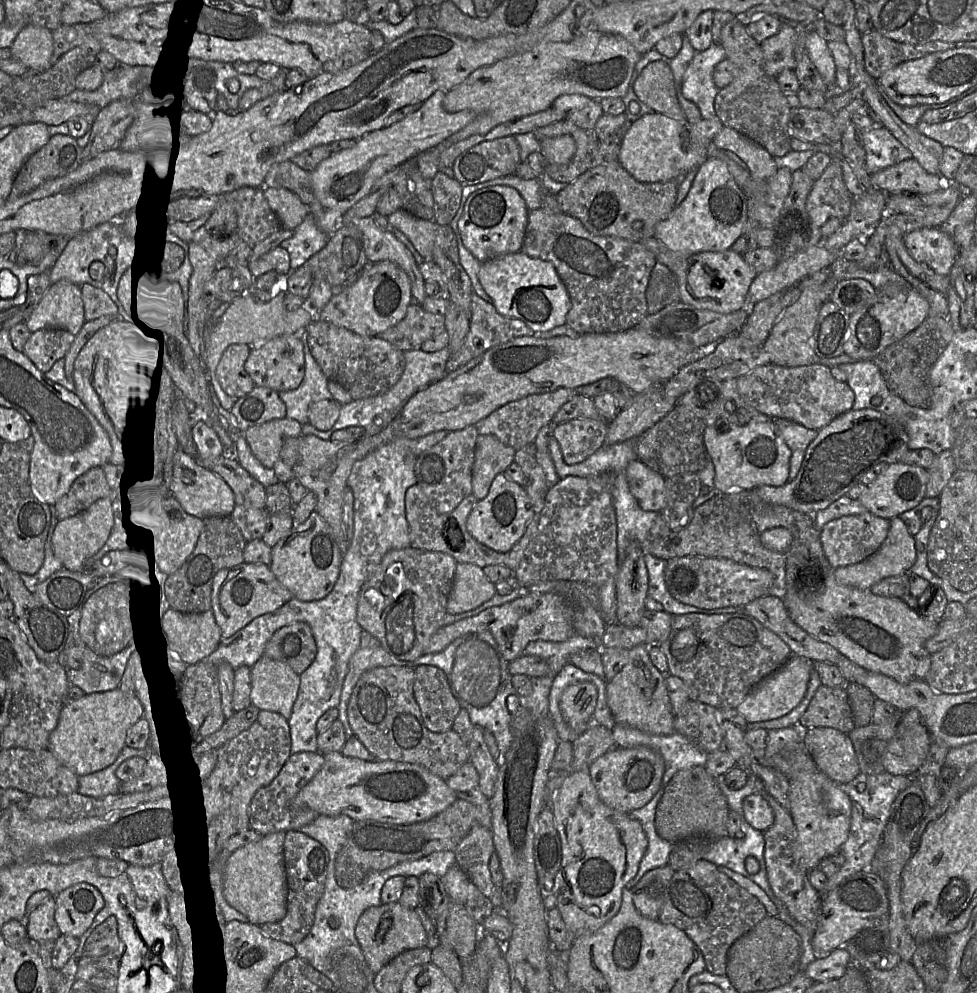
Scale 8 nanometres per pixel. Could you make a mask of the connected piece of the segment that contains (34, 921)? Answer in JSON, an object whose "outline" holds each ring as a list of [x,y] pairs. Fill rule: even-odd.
{"outline":[[[50,896],[27,915],[24,924],[33,943],[55,942],[61,935],[55,922],[55,897]]]}

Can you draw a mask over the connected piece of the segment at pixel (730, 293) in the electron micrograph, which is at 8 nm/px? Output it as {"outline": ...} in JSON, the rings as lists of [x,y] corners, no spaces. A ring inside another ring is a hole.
{"outline":[[[655,237],[645,239],[641,244],[655,255],[658,262],[669,268],[677,281],[680,299],[684,303],[721,314],[748,306],[748,291],[758,273],[746,262],[743,255],[729,249],[721,252],[699,252],[683,257],[669,250]]]}

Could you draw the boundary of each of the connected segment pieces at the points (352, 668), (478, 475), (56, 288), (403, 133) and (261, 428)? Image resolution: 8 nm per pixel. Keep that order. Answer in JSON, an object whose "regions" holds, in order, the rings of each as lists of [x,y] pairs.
{"regions":[[[[381,646],[371,648],[358,648],[349,660],[348,672],[344,679],[344,684],[338,705],[338,719],[344,726],[346,737],[353,736],[349,724],[347,707],[350,696],[361,675],[376,667],[387,667],[393,665],[406,665],[409,662],[400,661],[390,656]]],[[[478,435],[472,466],[472,495],[484,499],[498,474],[503,474],[514,462],[515,449],[503,444],[495,436]]],[[[60,280],[51,284],[25,324],[31,333],[44,328],[58,328],[75,336],[84,323],[80,286]]],[[[435,91],[421,103],[417,111],[390,126],[364,134],[357,139],[353,147],[331,153],[310,172],[314,195],[322,205],[321,213],[316,216],[316,222],[324,233],[331,236],[343,225],[344,214],[369,192],[381,176],[437,146],[476,117],[475,112],[471,110],[455,113],[445,111],[442,103],[446,92]]],[[[284,417],[251,426],[243,431],[243,436],[253,456],[264,467],[272,468],[284,440],[299,437],[301,427],[297,421]]]]}

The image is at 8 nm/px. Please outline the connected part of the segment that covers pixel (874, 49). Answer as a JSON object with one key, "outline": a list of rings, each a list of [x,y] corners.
{"outline":[[[874,29],[861,34],[866,71],[879,79],[886,71],[900,63],[922,58],[935,52],[954,49],[952,42],[934,41],[923,44],[907,44],[884,37]]]}

